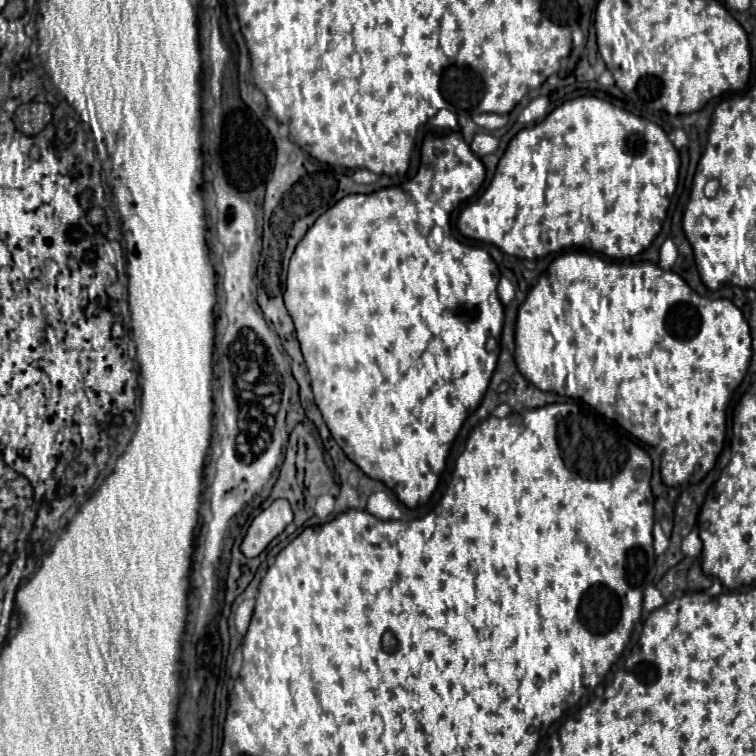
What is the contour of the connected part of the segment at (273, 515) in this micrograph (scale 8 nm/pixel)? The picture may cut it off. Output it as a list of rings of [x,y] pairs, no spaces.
[[[276,499],[268,509],[264,509],[260,515],[256,515],[246,531],[246,537],[240,545],[240,551],[246,557],[260,555],[266,545],[280,535],[286,525],[292,521],[292,509],[286,499]]]

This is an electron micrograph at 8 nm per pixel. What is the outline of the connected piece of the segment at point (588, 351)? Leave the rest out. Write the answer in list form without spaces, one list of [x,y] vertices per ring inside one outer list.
[[[572,251],[556,257],[546,273],[538,279],[538,283],[528,293],[526,301],[518,309],[516,319],[516,351],[514,359],[518,371],[534,383],[542,391],[568,395],[572,399],[582,399],[590,407],[594,407],[604,417],[622,425],[628,433],[632,433],[642,443],[652,445],[660,453],[660,473],[662,481],[670,487],[682,483],[698,483],[706,477],[706,473],[714,467],[716,457],[720,455],[726,437],[726,409],[732,399],[732,393],[742,383],[746,369],[752,357],[752,337],[750,327],[742,315],[742,311],[730,299],[710,299],[698,295],[688,287],[688,283],[676,275],[674,271],[664,271],[656,263],[650,261],[604,261],[594,253]]]

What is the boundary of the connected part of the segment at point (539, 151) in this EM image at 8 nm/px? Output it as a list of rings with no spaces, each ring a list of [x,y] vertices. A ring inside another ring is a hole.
[[[594,95],[576,97],[576,99],[570,99],[570,101],[562,103],[560,107],[556,107],[540,123],[536,123],[532,127],[524,127],[522,131],[518,131],[514,135],[514,139],[508,143],[506,153],[498,161],[496,175],[494,175],[492,183],[474,203],[468,203],[462,209],[456,225],[458,225],[462,235],[466,235],[470,239],[476,239],[476,241],[484,241],[484,243],[494,243],[504,253],[516,255],[516,257],[522,257],[522,259],[540,259],[548,253],[558,253],[558,251],[564,251],[564,249],[586,249],[586,251],[594,251],[594,253],[600,253],[600,255],[606,255],[606,257],[612,257],[612,259],[634,257],[634,255],[642,253],[646,247],[650,247],[650,243],[658,235],[658,231],[662,227],[662,221],[666,217],[666,209],[670,205],[670,197],[674,195],[674,189],[676,189],[678,169],[680,169],[678,151],[676,151],[676,147],[672,145],[672,141],[668,139],[666,131],[660,125],[656,125],[656,123],[652,123],[644,117],[636,117],[634,113],[628,113],[628,111],[624,111],[624,109],[604,101],[604,99],[594,97]]]

